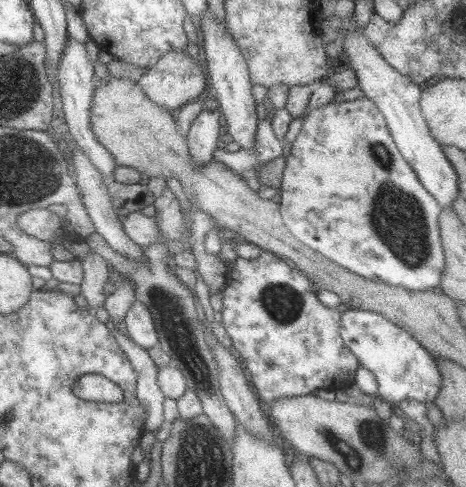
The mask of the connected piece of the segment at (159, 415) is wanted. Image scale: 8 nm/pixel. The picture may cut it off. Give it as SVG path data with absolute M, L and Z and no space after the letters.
M119 328L112 332L138 376L135 390L136 397L145 409L144 430L149 432L158 430L166 424L163 406L166 396L159 389L158 366L147 349L133 342L127 334L121 333Z

